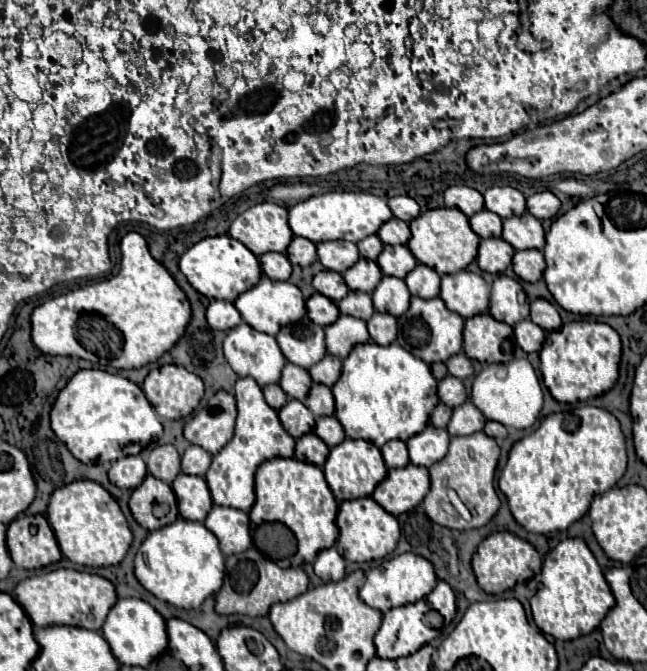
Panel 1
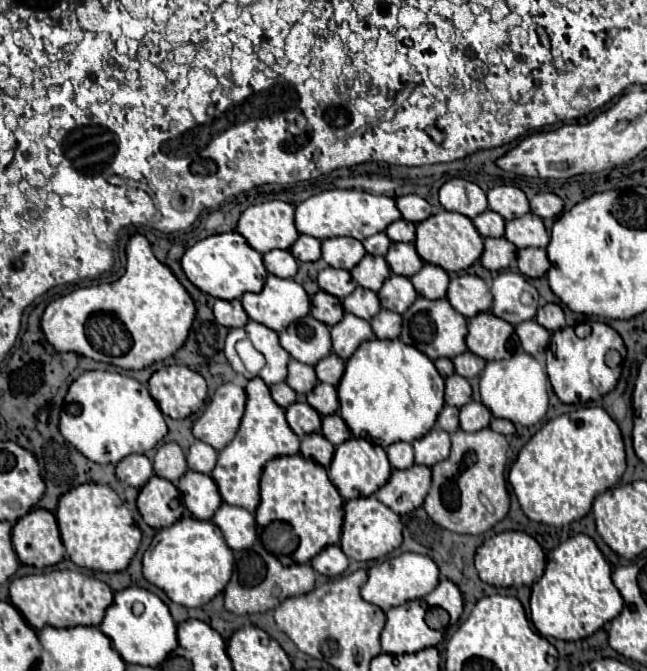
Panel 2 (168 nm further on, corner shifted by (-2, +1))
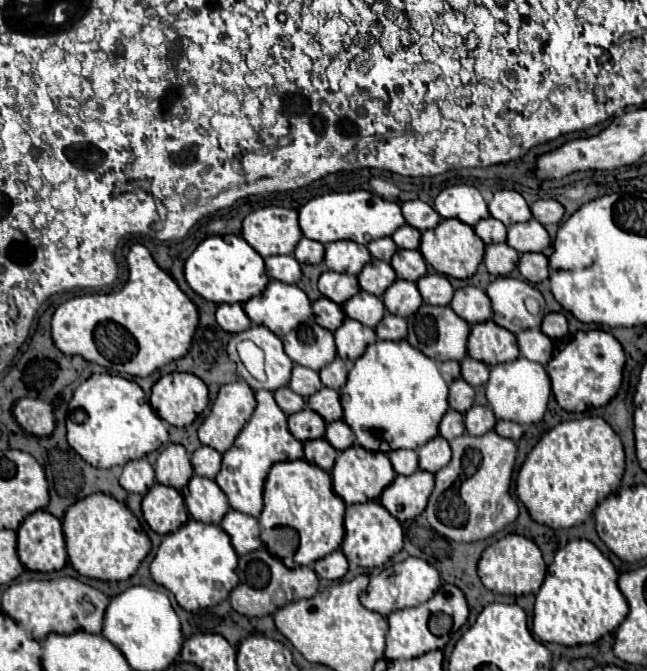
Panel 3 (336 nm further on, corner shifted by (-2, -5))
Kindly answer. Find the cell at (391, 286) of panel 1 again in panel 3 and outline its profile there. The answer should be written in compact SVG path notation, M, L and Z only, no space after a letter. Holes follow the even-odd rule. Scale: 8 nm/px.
M396 279L388 287L388 291L382 295L382 301L390 313L400 315L400 317L410 317L422 305L422 295L420 295L416 283Z

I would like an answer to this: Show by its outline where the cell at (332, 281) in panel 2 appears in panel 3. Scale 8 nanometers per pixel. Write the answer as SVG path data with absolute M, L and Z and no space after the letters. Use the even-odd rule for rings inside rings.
M326 271L326 273L322 273L322 277L318 281L318 289L322 291L324 297L342 305L360 291L360 285L354 275Z

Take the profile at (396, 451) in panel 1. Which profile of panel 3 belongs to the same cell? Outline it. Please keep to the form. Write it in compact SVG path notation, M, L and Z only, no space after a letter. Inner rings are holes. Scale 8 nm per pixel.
M410 449L392 451L390 461L398 475L412 475L414 471L418 471L418 453L416 451L410 451Z

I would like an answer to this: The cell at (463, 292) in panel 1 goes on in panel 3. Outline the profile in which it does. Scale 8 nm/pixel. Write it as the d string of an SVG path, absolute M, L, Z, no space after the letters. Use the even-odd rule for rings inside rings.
M468 285L468 287L458 289L454 293L454 299L452 299L450 307L462 319L466 319L470 325L484 323L484 321L492 319L492 309L490 309L488 295L482 289L474 287L474 285Z

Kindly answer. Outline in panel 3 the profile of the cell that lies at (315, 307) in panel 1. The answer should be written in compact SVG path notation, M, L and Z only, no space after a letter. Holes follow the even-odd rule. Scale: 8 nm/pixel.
M326 297L314 301L312 307L314 307L316 323L322 325L322 327L326 327L328 331L338 329L342 325L342 321L346 319L346 313L342 311L342 305L338 305L338 303L334 303L334 301L326 299Z

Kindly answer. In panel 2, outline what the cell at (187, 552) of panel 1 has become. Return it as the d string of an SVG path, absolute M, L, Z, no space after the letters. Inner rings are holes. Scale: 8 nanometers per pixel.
M184 513L174 525L160 529L142 557L144 577L162 589L168 599L184 607L200 607L222 593L232 575L234 557L226 547L220 529L212 521L198 521Z

